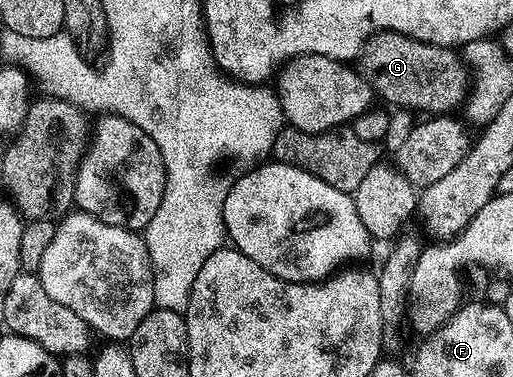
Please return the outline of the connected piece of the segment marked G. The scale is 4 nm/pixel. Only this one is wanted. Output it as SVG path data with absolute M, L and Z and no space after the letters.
M379 30L376 34L373 35L372 38L369 39L368 42L365 43L365 49L361 51L359 55L359 63L361 62L361 66L359 65L359 73L362 78L364 78L365 83L373 90L374 95L378 99L381 98L388 104L390 107L398 108L398 107L406 107L408 110L412 110L414 112L420 112L420 110L426 110L424 113L429 116L445 116L448 115L456 105L457 107L464 101L465 95L471 85L471 74L467 69L460 53L456 49L450 48L448 46L436 46L435 44L431 44L430 42L420 42L419 40L415 40L411 36L407 36L406 34L400 34L399 32L395 32L394 30Z

